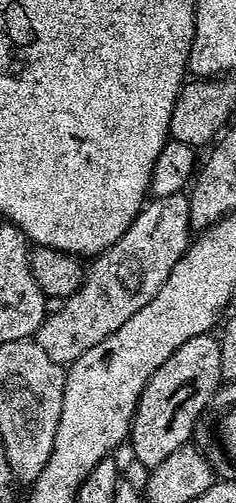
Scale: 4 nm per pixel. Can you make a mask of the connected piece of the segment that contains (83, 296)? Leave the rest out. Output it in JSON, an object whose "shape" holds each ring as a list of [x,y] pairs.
{"shape":[[[181,192],[149,200],[134,217],[128,231],[112,247],[93,258],[81,287],[59,304],[58,312],[47,314],[34,340],[58,365],[64,367],[74,362],[155,297],[191,240],[187,194]]]}

